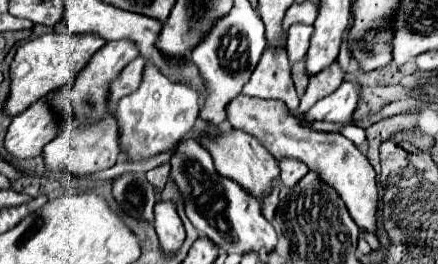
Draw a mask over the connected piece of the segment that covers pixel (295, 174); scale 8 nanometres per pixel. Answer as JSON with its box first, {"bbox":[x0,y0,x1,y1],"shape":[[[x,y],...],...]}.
{"bbox":[279,158,309,188],"shape":[[[283,158],[283,160],[279,162],[279,168],[281,168],[279,178],[281,178],[281,182],[283,182],[287,188],[293,188],[293,186],[303,178],[303,174],[309,172],[309,168],[307,168],[303,162],[295,160],[295,158],[287,158],[287,160]]]}

